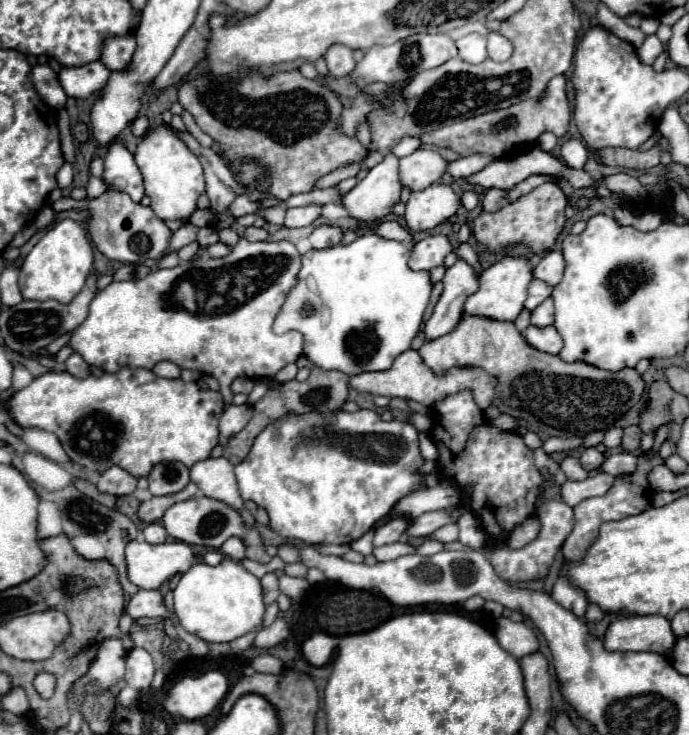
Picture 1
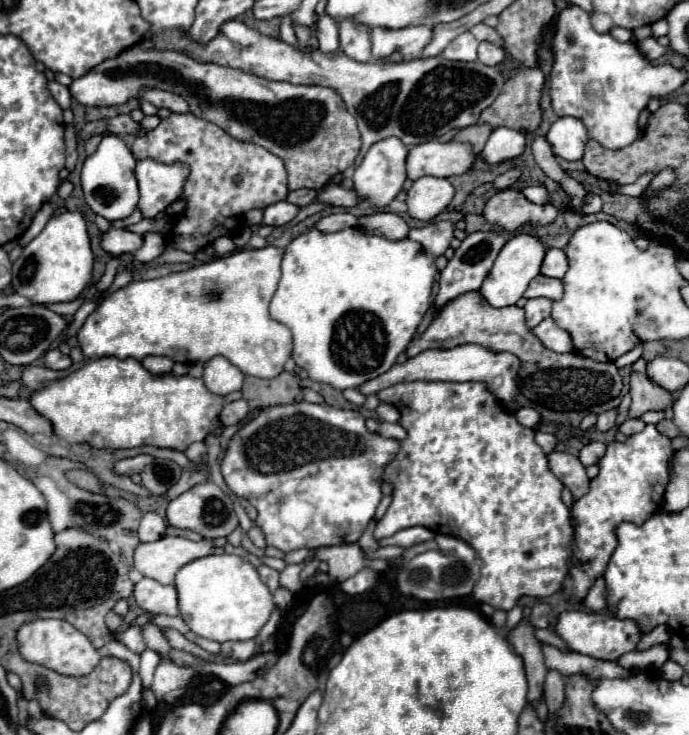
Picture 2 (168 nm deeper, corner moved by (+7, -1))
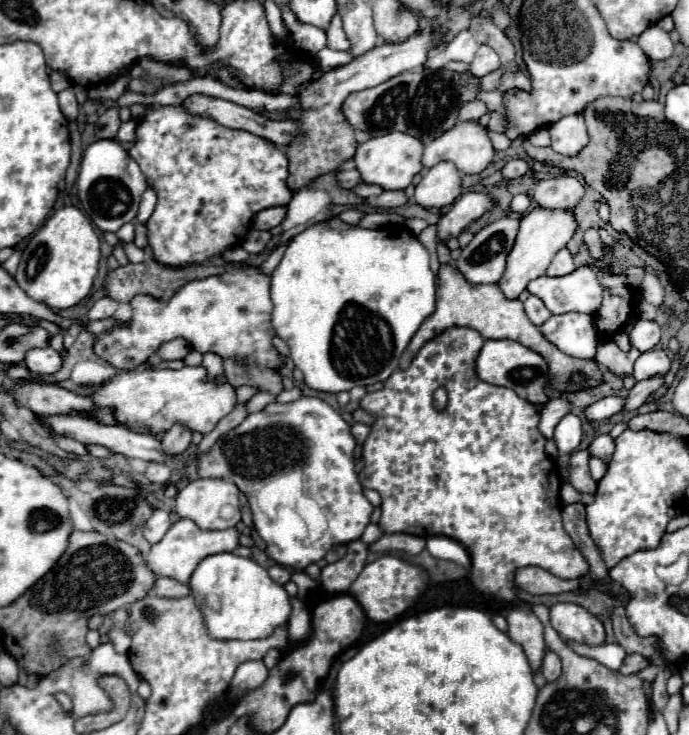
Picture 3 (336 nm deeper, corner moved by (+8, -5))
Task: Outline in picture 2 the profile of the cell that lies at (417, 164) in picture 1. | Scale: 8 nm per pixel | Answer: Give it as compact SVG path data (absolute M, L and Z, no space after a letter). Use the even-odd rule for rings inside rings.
M427 141L415 145L407 155L407 175L409 179L419 179L423 175L451 177L467 173L477 155L469 143L457 141Z

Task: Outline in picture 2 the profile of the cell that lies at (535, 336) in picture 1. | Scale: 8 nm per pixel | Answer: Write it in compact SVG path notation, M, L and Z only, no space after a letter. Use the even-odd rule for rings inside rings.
M551 317L543 319L535 329L533 333L541 339L541 343L557 353L569 353L573 351L573 345L571 345L571 335L565 331L565 329L559 329L555 325L555 321Z

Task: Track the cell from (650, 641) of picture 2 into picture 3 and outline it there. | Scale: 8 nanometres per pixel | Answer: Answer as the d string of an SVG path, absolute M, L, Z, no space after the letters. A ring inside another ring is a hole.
M632 653L632 655L626 655L626 659L624 659L624 663L622 663L620 673L622 673L622 675L632 675L632 673L638 673L638 671L646 669L648 665L650 665L650 663L648 663L648 659L646 659L644 655Z

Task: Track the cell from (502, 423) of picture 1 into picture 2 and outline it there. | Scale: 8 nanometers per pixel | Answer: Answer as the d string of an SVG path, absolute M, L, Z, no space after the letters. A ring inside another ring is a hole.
M531 407L519 409L519 411L517 411L517 419L519 419L519 423L521 423L523 427L539 427L541 421L543 421L541 413L535 411L535 409L531 409Z

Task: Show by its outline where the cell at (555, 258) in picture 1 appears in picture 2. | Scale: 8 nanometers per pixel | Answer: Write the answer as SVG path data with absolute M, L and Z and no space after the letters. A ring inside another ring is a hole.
M549 249L543 265L541 265L541 273L547 277L557 277L561 279L567 273L567 255L563 249Z

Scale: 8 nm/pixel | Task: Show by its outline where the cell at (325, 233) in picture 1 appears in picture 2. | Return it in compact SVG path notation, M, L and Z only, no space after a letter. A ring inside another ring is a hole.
M335 213L335 215L323 217L315 227L323 233L335 233L335 231L341 231L341 229L347 229L347 227L355 227L357 221L359 219L351 213Z

